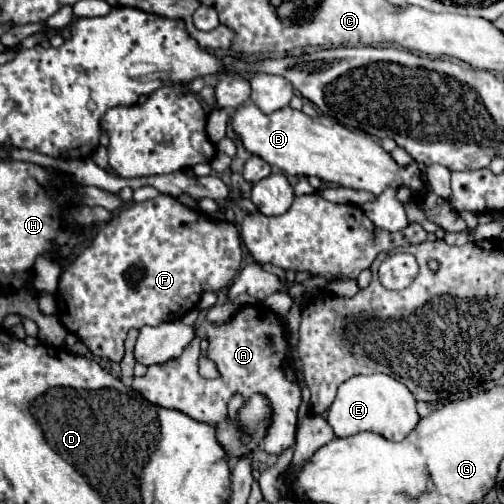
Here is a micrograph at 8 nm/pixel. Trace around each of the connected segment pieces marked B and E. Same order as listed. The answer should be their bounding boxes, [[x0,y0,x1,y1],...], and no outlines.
[[232,103,428,195],[326,373,420,441]]

